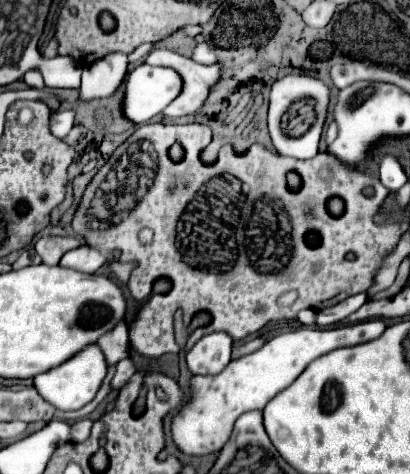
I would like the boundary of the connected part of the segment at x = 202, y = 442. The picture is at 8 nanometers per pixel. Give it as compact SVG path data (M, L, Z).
M382 320L360 322L334 330L300 328L278 334L250 356L230 360L230 364L216 376L192 376L190 398L172 418L172 440L176 448L186 456L206 456L218 452L228 442L232 426L240 414L264 408L280 390L290 386L312 360L344 346L358 346L376 340L384 330L386 326Z

